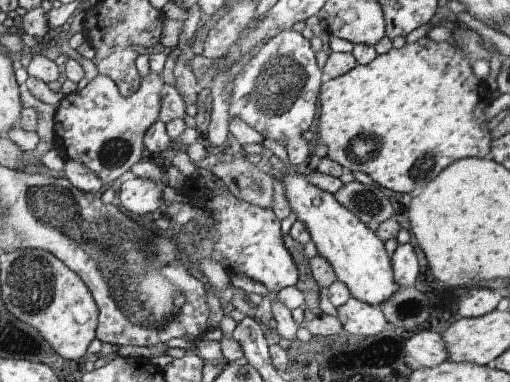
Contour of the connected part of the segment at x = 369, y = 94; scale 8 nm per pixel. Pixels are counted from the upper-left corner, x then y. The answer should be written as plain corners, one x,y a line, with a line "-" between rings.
427,37
420,38
411,44
405,43
402,48
390,49
387,53
377,55
369,64
356,64
348,73
334,79
325,79
322,86
321,108
319,108
319,130
322,143
328,146
328,157
338,162
346,170
360,170
367,173
375,184
381,184
395,192
414,194
421,190
426,182
431,182
444,168
452,162
465,157
485,159
490,156
490,135
486,108
492,104
494,93
489,89
485,80
477,78
464,52
455,46
451,40
434,42

